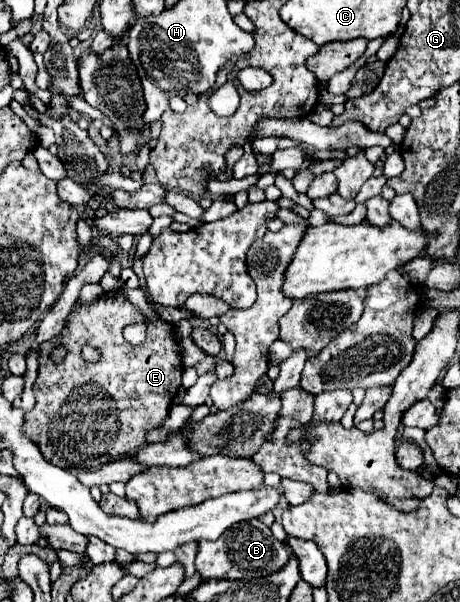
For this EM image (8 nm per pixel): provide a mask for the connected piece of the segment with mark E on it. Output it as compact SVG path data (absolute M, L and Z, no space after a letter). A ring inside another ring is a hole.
M123 290L105 292L93 304L87 304L87 306L77 304L77 308L79 310L67 316L67 322L61 334L41 344L39 370L37 370L39 376L33 386L37 402L35 402L35 408L25 416L25 424L23 424L25 436L29 436L31 440L39 444L45 460L69 472L95 470L111 460L119 460L119 456L135 454L145 444L145 434L163 424L173 404L173 398L177 390L181 388L181 374L183 374L181 348L179 348L179 336L175 332L175 326L161 318L151 322L141 312L141 308L133 306L127 300ZM137 322L147 324L147 340L139 346L131 346L123 338L123 328ZM57 344L65 344L69 350L69 356L65 358L63 364L55 364L51 360L51 350ZM85 344L91 344L101 350L103 354L101 362L87 364L81 358L81 348Z

